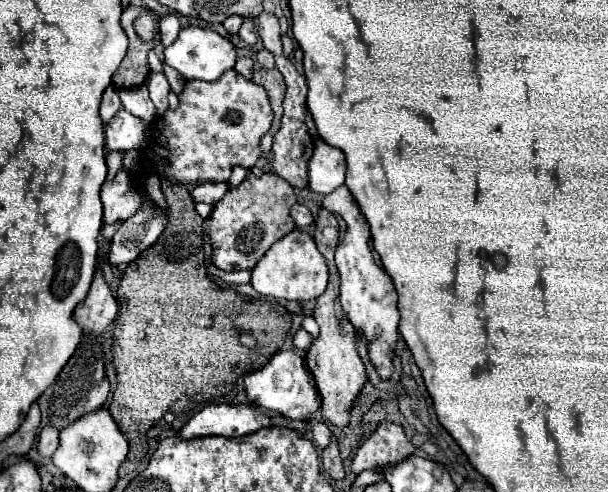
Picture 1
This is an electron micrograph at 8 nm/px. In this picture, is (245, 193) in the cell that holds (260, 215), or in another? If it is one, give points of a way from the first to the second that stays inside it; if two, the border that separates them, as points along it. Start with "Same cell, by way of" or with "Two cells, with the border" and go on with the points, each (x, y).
Same cell, by way of (262, 204)

